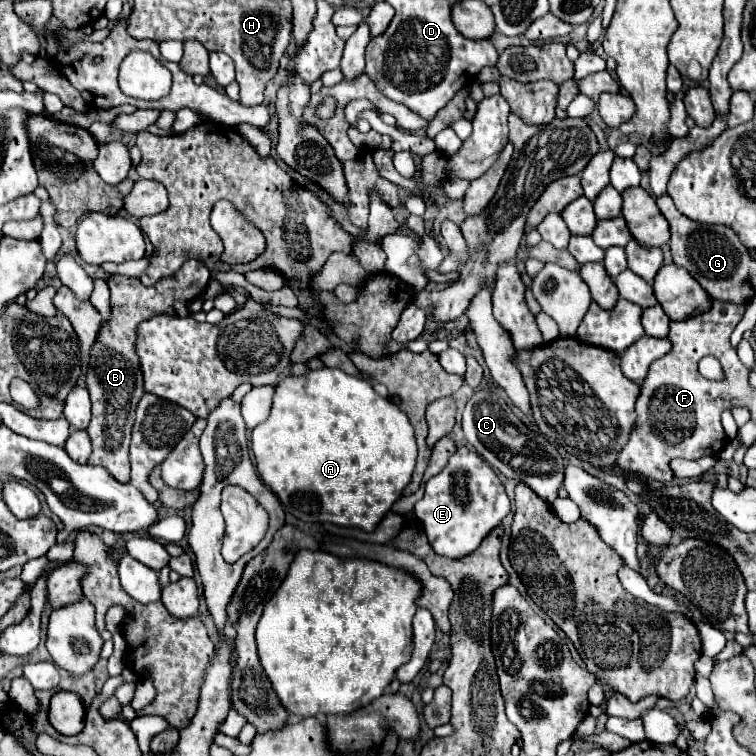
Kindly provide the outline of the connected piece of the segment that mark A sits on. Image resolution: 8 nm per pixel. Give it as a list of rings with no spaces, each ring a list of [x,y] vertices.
[[[320,368],[320,370],[310,370],[306,376],[300,378],[284,378],[278,382],[276,386],[276,394],[272,400],[272,410],[270,416],[264,424],[260,424],[254,432],[252,432],[252,450],[256,456],[256,468],[258,474],[262,478],[264,484],[268,484],[274,494],[280,498],[282,506],[286,508],[286,512],[294,514],[300,520],[308,520],[308,522],[332,522],[338,526],[354,526],[354,528],[362,528],[366,532],[372,532],[378,522],[390,512],[392,504],[402,496],[402,490],[408,486],[412,472],[414,472],[414,464],[416,464],[416,442],[414,442],[414,430],[410,426],[410,420],[406,418],[406,414],[402,414],[402,410],[398,406],[394,406],[390,400],[378,396],[372,386],[356,376],[348,376],[346,372],[338,370],[338,368]]]

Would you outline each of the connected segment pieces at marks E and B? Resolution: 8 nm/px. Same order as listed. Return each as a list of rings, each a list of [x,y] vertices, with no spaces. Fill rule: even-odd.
[[[460,446],[450,456],[446,468],[426,482],[426,494],[416,504],[414,510],[416,510],[416,516],[418,516],[420,524],[422,524],[434,552],[438,556],[458,560],[458,558],[464,558],[464,556],[472,554],[480,546],[480,542],[496,526],[502,524],[502,520],[510,512],[510,500],[508,500],[508,496],[504,492],[504,486],[502,486],[500,478],[482,460],[482,456],[478,456],[468,446]],[[456,474],[464,474],[464,478],[466,478],[466,484],[468,484],[468,502],[466,504],[460,502],[454,496]],[[464,512],[470,512],[470,514],[466,514],[466,518],[464,518]]]
[[[200,260],[184,262],[182,268],[168,278],[158,280],[154,286],[144,286],[140,278],[126,276],[110,276],[110,304],[112,304],[112,320],[104,322],[98,342],[94,344],[90,364],[86,368],[86,388],[92,398],[92,420],[88,426],[88,436],[92,440],[92,454],[88,464],[102,466],[108,470],[112,478],[122,484],[130,482],[130,460],[128,460],[128,444],[130,432],[134,424],[136,404],[142,398],[142,370],[138,366],[138,356],[134,352],[136,328],[140,322],[150,320],[158,312],[174,312],[172,302],[176,298],[198,298],[210,280],[210,270]]]

